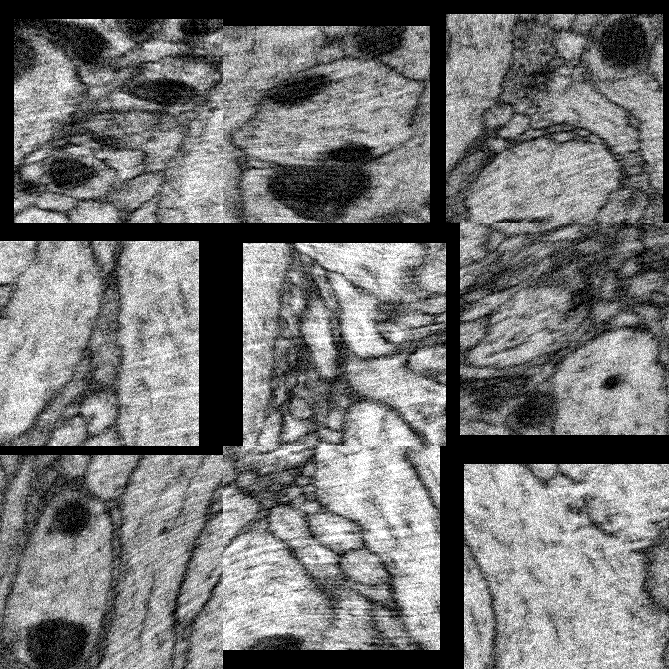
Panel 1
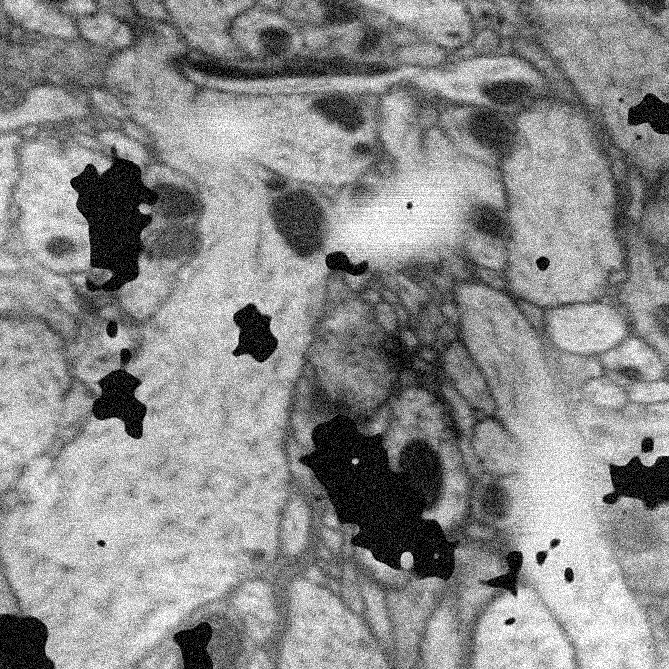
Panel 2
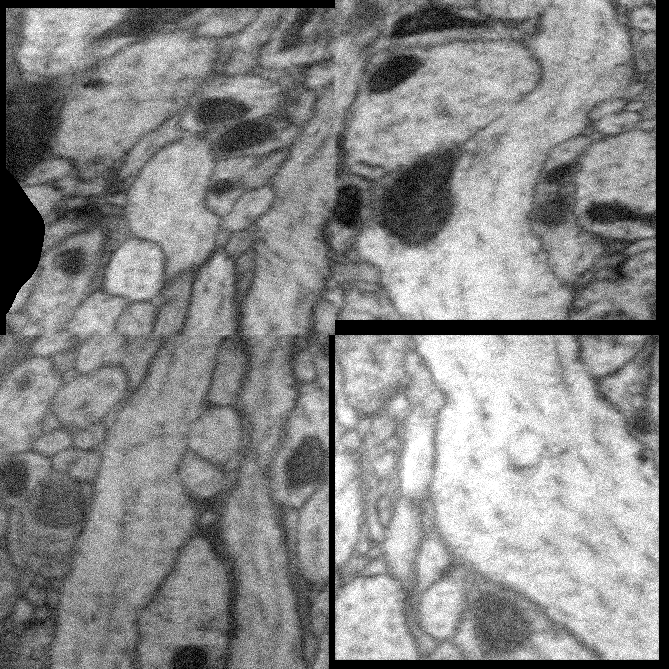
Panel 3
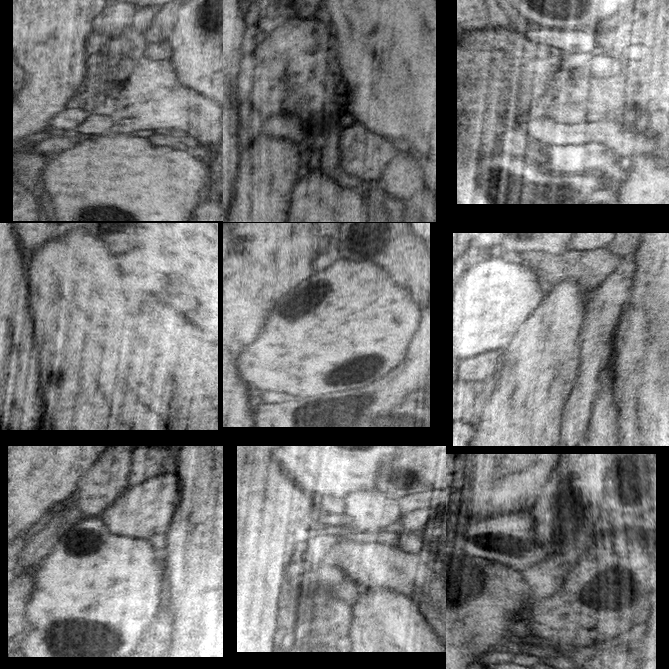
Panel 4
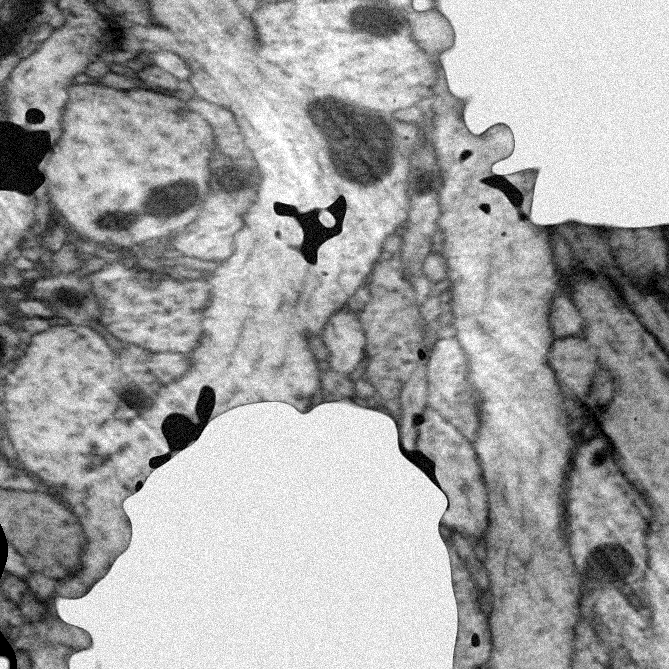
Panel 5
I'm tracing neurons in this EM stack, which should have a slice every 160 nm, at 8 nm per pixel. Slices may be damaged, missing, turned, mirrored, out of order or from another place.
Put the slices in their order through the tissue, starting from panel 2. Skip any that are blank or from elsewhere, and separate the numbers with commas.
2, 3, 5, 1, 4

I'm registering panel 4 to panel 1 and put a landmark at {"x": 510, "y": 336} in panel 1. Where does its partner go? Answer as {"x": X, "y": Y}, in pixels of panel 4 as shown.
{"x": 557, "y": 133}

